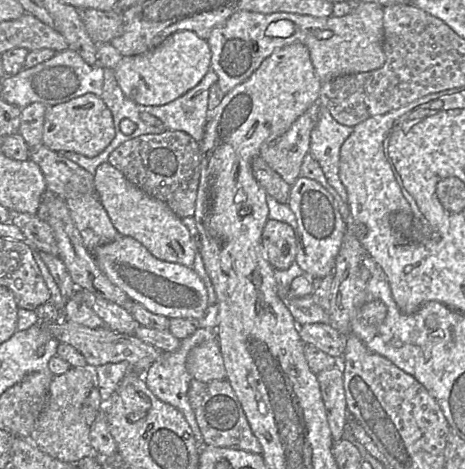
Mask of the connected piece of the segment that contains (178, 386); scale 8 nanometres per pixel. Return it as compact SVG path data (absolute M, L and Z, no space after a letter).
M198 328L189 337L180 340L178 349L171 352L163 351L160 357L144 373L144 380L150 391L161 401L177 408L188 422L195 440L198 442L200 450L204 447L202 433L199 429L195 414L188 400L187 392L189 384L193 379L186 369L186 359L189 351L200 343L212 339L217 339L217 328Z

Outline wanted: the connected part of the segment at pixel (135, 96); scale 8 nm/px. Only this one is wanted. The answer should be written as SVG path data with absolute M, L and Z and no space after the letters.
M190 30L175 32L146 53L123 56L114 69L124 95L137 104L167 104L194 88L211 68L211 50L207 40Z

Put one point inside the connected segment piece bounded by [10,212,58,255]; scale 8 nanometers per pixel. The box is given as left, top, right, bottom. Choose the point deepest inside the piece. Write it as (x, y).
(37, 232)

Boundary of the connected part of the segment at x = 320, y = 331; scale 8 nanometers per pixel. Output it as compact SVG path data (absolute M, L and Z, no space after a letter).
M313 323L298 326L304 344L311 344L334 358L341 358L344 337L330 323Z

